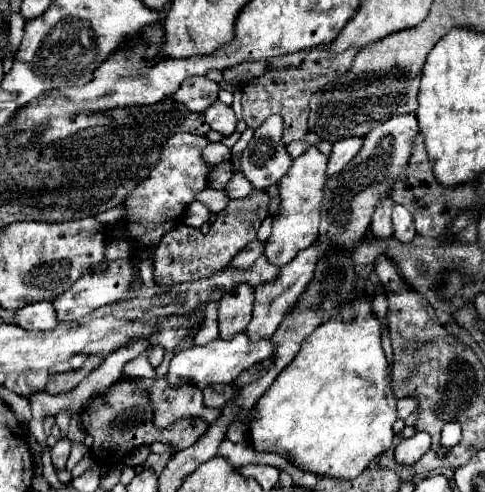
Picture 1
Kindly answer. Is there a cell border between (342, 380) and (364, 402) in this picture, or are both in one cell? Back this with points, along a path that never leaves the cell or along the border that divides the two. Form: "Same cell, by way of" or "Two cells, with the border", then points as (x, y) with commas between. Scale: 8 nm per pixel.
Same cell, by way of (347, 397)

